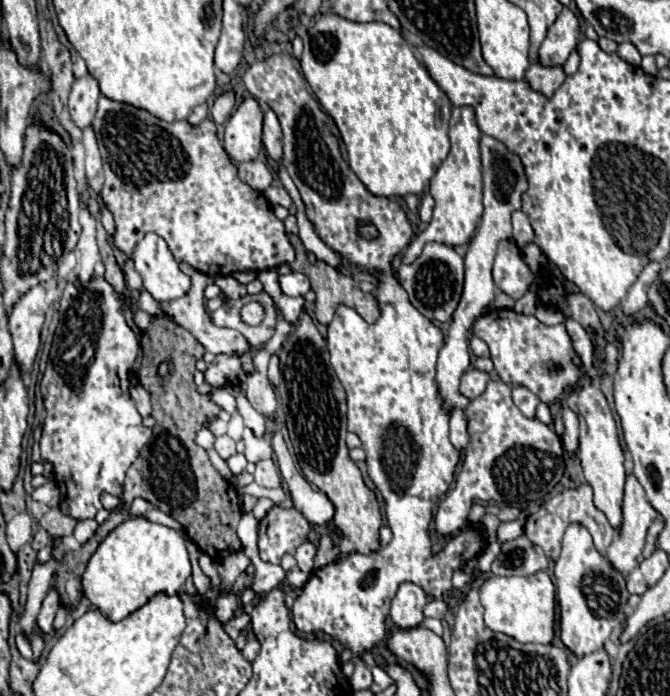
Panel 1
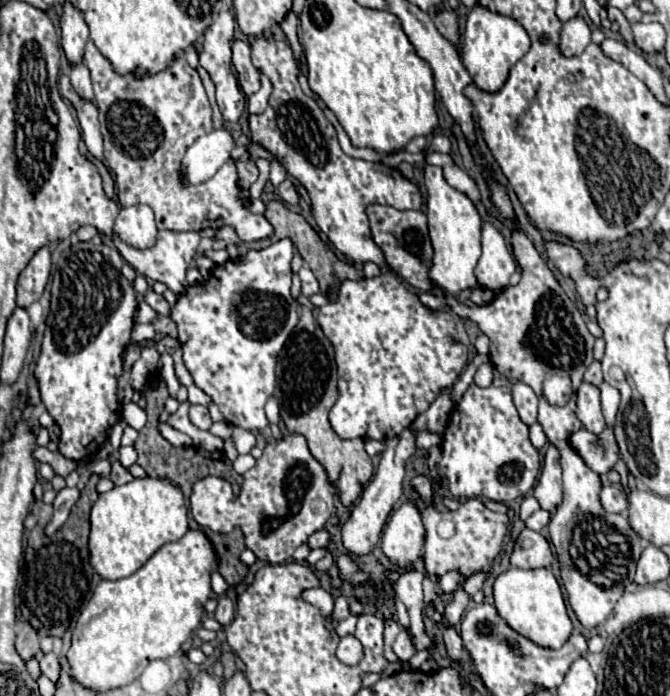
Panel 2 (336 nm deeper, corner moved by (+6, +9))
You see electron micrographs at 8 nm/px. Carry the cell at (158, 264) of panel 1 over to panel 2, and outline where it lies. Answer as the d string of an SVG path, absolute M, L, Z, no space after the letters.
M147 205L123 207L115 219L113 231L133 249L151 249L157 241L157 225Z

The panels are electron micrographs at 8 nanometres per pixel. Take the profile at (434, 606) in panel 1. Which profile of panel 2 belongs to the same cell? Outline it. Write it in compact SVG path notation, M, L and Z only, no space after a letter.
M475 573L475 575L471 575L471 577L467 577L467 579L465 579L463 589L467 591L467 595L469 595L469 597L473 597L473 595L483 587L485 577L487 577L485 573Z

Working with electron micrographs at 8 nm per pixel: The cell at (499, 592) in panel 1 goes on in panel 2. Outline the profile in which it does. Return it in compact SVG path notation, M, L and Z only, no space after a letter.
M509 567L505 573L495 577L493 599L499 615L523 637L531 639L541 647L559 649L571 635L573 625L567 617L561 587L549 569L517 569Z

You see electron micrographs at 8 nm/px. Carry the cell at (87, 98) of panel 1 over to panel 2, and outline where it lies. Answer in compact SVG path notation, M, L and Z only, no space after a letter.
M65 1L63 5L61 31L61 45L69 65L79 65L85 55L85 43L89 41L89 27L83 21L81 11L77 11L69 1Z

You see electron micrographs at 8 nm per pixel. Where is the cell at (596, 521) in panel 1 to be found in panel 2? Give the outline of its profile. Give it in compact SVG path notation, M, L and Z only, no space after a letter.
M607 485L599 493L601 505L607 513L625 513L627 511L627 493L613 485Z

